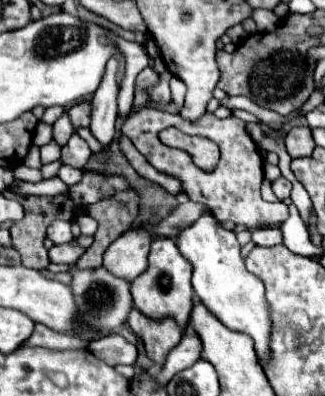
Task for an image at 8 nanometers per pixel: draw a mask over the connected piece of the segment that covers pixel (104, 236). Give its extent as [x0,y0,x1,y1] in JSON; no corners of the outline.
[78,189,138,269]

